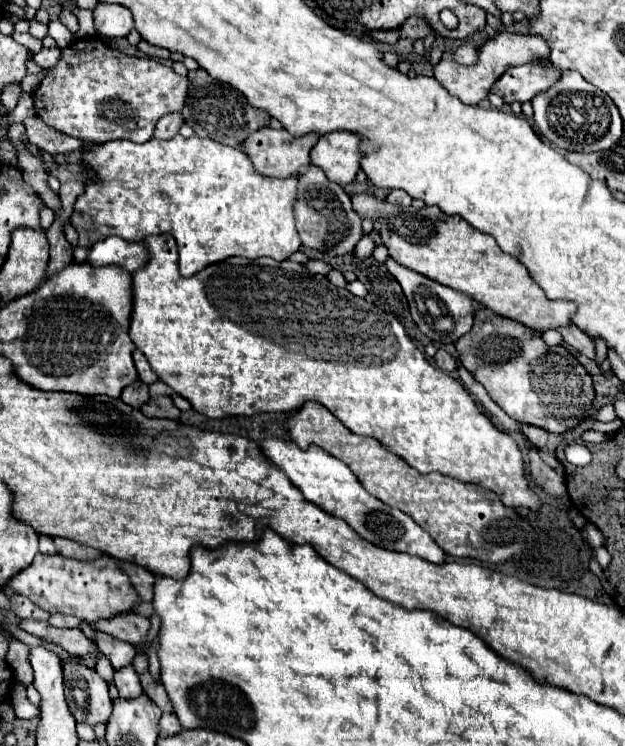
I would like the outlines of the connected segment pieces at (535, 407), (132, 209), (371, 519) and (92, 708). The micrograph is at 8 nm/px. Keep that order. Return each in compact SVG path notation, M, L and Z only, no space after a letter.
M486 308L478 312L472 330L456 342L456 350L462 366L474 376L474 380L478 380L486 388L490 398L516 422L534 424L548 432L562 434L566 430L572 430L584 418L588 418L588 412L594 400L590 374L582 368L582 364L572 354L566 352L566 348L564 348L564 362L548 362L552 350L538 332L532 332L530 328L514 320L496 316L492 310Z
M176 134L170 140L152 138L146 144L134 144L128 140L110 140L90 150L82 150L80 162L84 168L94 170L94 184L86 184L84 192L74 204L70 224L78 230L78 246L90 248L102 238L120 236L128 242L142 242L148 236L172 234L180 252L180 274L184 278L194 276L210 264L222 262L230 256L244 258L274 258L286 260L300 250L300 236L294 224L294 200L298 178L266 178L254 172L250 158L232 146L218 144L208 138L182 138Z
M274 436L262 442L262 450L268 456L268 460L276 464L304 496L308 496L312 504L320 506L324 512L332 516L346 520L348 526L354 528L364 540L386 550L406 552L406 554L424 558L432 564L442 564L446 560L444 550L432 540L432 536L426 530L422 530L404 512L390 508L378 498L374 498L372 494L368 494L358 482L358 478L352 474L352 470L342 460L330 456L318 446L310 446L310 450L300 450L292 440L274 438Z
M82 658L62 660L66 702L72 710L76 722L86 722L90 726L98 722L108 722L112 714L112 700L108 694L106 680L94 670L82 664Z

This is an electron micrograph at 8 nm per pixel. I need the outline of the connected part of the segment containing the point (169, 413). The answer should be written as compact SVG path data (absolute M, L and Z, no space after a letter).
M168 396L150 398L148 404L142 406L141 411L148 418L168 418L168 420L180 420L180 410L174 406L174 402Z

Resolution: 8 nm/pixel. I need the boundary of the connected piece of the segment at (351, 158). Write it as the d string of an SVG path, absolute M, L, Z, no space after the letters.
M350 132L322 134L310 152L314 166L322 168L328 180L344 186L354 182L360 170L360 138Z

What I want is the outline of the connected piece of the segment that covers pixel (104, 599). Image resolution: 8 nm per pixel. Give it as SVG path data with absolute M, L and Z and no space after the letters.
M36 554L32 566L12 578L8 586L50 614L70 614L88 624L132 612L140 600L128 574L110 556L100 556L96 560L74 560L60 554Z

